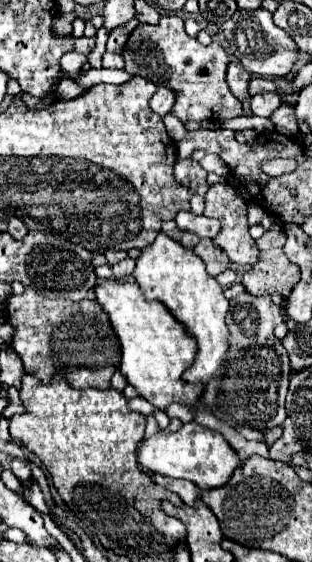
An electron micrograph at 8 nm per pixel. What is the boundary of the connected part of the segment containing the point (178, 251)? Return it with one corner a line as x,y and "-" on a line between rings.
160,232
150,246
142,248
132,276
144,292
144,298
154,298
168,306
176,320
180,320
186,330
196,338
196,362
190,370
184,372
184,382
200,382
206,386
212,374
224,362
228,350
228,328
224,322
228,312
228,300
224,298
222,286
206,272
204,262
190,248
184,248
178,240
172,240
164,232

